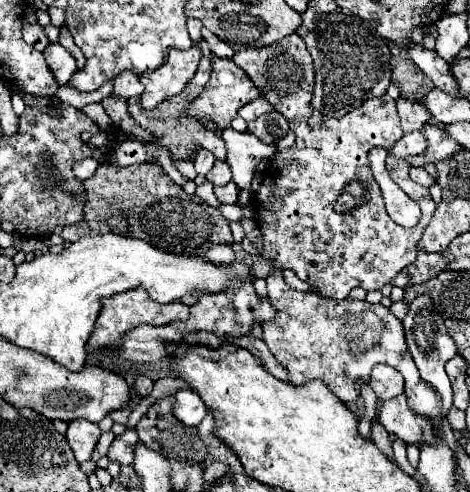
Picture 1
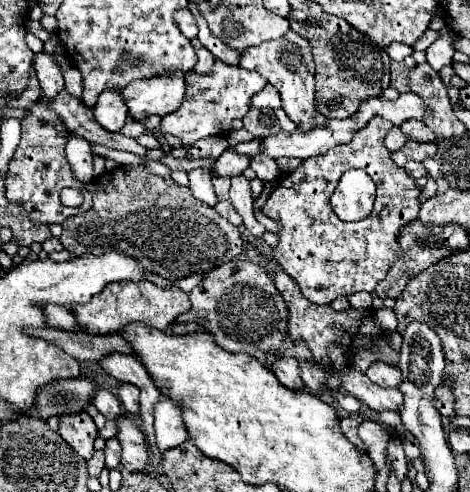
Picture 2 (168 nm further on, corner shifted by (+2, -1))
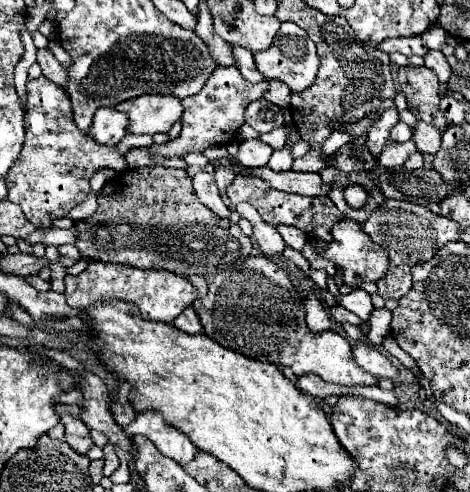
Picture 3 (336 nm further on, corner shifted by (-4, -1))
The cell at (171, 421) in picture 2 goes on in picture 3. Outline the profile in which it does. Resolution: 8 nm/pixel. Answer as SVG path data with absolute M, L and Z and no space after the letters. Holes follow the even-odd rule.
M154 410L138 414L136 420L124 428L124 432L128 436L146 436L160 454L176 460L180 466L188 464L198 452L198 448L182 432L178 432L174 426L168 426L160 412Z

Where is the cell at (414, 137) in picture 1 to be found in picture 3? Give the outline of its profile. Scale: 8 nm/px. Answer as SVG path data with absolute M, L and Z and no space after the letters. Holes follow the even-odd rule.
M398 122L398 124L392 128L390 138L396 140L396 142L408 142L408 140L412 138L412 128L410 128L408 124L404 124L404 122Z

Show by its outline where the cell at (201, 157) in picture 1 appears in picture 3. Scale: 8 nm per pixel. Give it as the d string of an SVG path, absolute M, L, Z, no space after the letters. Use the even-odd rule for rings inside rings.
M200 170L198 174L194 174L194 190L196 190L196 196L198 200L210 208L216 216L220 218L230 218L230 210L228 206L224 204L220 192L218 192L218 186L214 182L214 174L212 172L206 172L206 170Z

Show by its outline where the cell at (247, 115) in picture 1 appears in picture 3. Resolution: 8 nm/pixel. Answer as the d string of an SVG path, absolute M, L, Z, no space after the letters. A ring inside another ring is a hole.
M272 80L268 92L264 94L264 98L266 98L268 102L274 102L276 106L284 108L284 106L290 104L290 88L288 88L286 84L280 84L280 80L278 80L278 82Z

